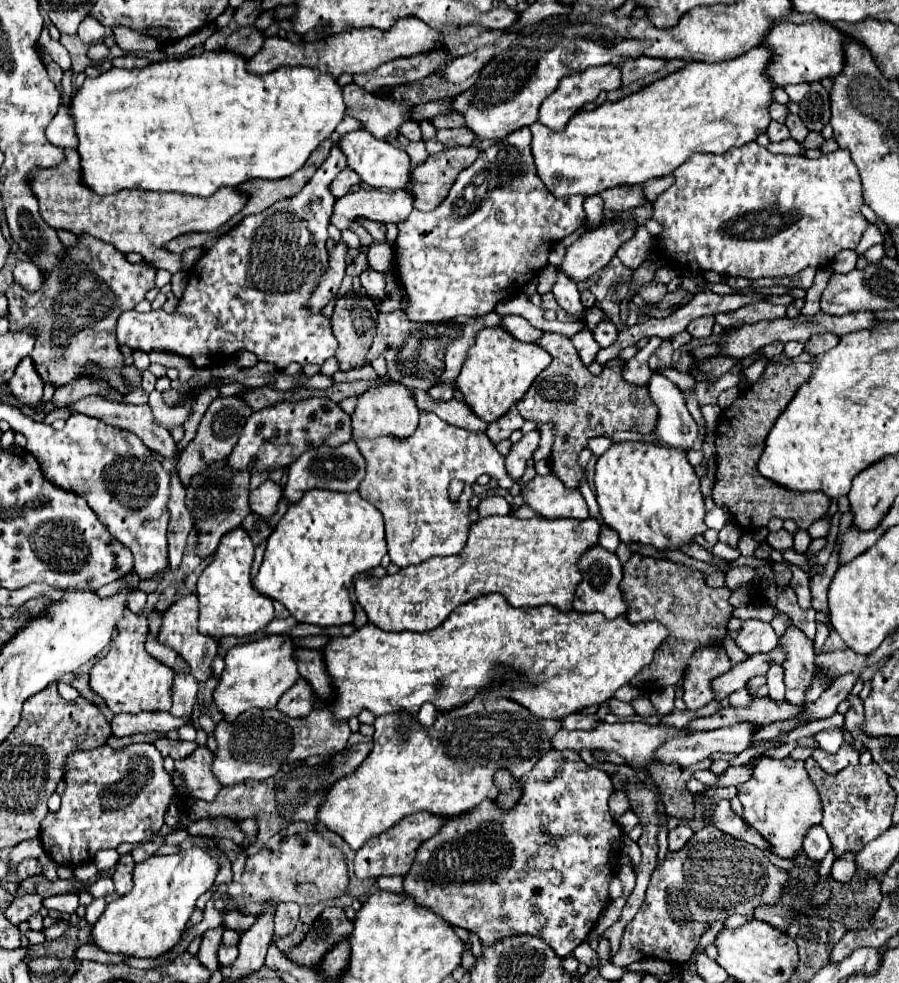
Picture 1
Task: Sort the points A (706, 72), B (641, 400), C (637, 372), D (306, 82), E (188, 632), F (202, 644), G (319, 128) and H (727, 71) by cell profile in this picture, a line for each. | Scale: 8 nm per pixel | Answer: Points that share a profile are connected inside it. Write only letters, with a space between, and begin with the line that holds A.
A H
B
C
D G
E F

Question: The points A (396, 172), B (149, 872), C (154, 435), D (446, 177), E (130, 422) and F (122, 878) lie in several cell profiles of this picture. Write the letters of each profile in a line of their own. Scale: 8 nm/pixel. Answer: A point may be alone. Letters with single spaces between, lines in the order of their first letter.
A
B
C E
D
F

